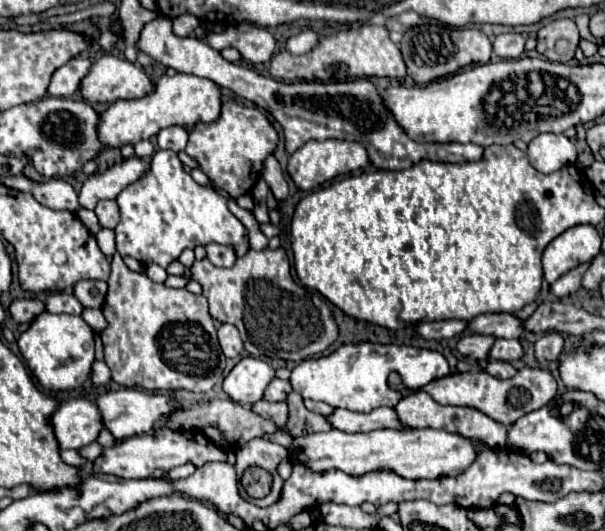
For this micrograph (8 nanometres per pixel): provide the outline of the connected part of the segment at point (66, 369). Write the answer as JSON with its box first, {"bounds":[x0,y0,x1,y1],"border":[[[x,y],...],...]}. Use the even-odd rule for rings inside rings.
{"bounds":[17,311,95,391],"border":[[[43,311],[31,321],[29,329],[19,335],[17,345],[33,377],[43,389],[73,391],[79,389],[91,375],[91,365],[95,361],[93,331],[79,315],[53,315],[49,311]]]}

